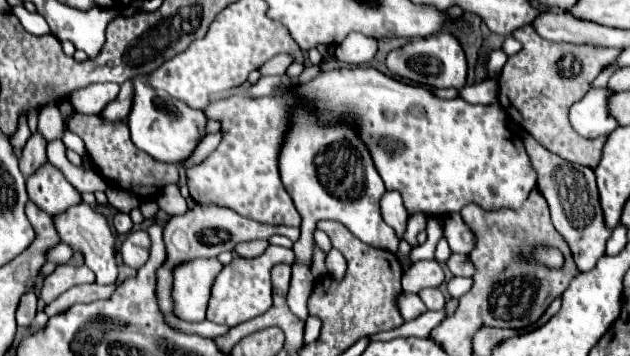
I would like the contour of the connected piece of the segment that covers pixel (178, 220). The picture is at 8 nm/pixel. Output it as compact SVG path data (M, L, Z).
M196 205L194 209L186 211L184 215L174 215L164 225L164 245L166 245L166 261L156 271L156 301L162 313L172 313L172 269L180 263L192 261L196 257L218 257L222 251L232 251L242 241L254 241L254 239L268 239L272 235L286 235L292 241L298 241L300 229L286 227L286 225L268 225L258 223L248 217L238 215L230 207L218 207L218 205Z

